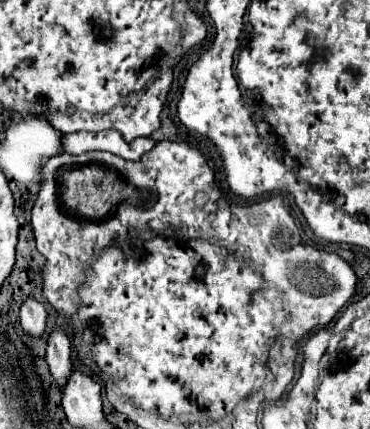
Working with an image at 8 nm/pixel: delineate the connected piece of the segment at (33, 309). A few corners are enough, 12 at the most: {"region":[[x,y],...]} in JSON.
{"region":[[29,297],[21,305],[19,323],[29,337],[45,333],[47,311]]}

